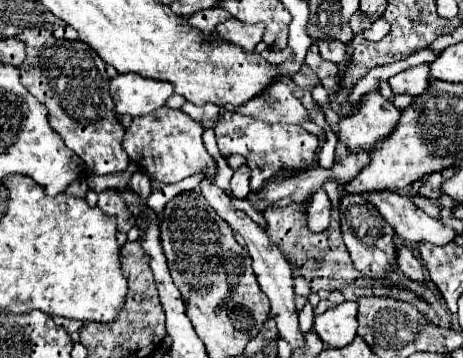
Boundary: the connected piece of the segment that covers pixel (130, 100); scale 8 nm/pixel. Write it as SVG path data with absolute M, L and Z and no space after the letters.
M119 74L111 80L111 96L117 114L145 116L163 106L173 96L173 84L147 80L135 74Z

